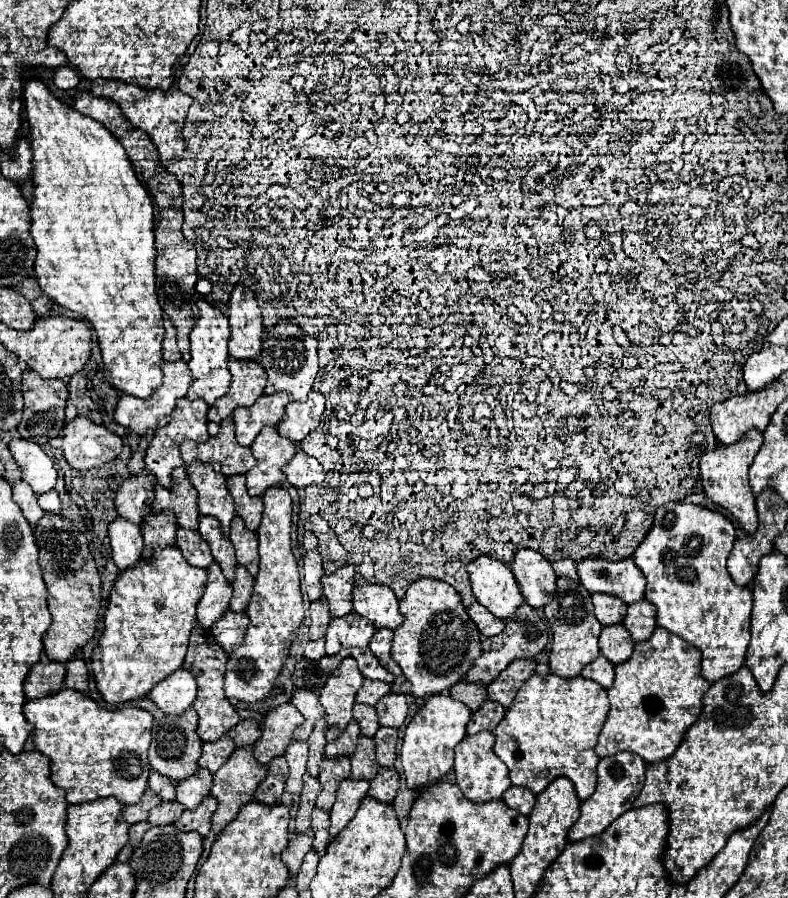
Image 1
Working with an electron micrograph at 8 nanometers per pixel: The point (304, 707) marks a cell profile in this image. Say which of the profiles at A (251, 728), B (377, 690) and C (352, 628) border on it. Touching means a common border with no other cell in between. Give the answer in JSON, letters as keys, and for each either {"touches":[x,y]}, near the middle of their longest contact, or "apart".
{"A":"apart","B":"apart","C":"apart"}

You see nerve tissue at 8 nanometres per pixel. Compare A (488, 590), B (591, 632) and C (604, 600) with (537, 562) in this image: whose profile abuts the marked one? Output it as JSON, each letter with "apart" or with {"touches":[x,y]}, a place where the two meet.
{"A":{"touches":[517,583]},"B":{"touches":[555,587]},"C":"apart"}

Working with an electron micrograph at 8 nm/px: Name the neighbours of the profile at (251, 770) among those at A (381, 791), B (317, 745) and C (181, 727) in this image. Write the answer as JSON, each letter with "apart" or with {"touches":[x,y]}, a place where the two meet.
{"A":"apart","B":"apart","C":"apart"}

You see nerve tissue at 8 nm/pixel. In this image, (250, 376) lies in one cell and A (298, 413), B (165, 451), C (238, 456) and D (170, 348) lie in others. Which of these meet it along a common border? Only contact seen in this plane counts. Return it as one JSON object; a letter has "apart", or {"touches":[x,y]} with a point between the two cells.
{"A":"apart","B":{"touches":[206,422]},"C":{"touches":[220,424]},"D":"apart"}

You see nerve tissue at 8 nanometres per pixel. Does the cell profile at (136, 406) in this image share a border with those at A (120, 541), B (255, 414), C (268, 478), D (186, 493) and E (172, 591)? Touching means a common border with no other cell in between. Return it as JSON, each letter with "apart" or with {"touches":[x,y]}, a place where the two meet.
{"A":"apart","B":"apart","C":"apart","D":"apart","E":"apart"}

